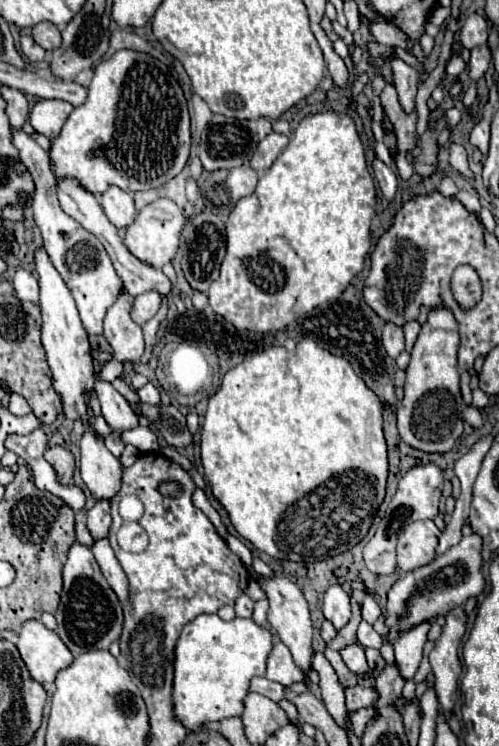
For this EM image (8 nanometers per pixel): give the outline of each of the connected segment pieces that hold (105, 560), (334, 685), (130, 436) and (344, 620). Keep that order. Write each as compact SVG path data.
M98 540L98 542L94 542L92 552L94 552L94 556L96 556L96 562L98 562L100 568L102 568L104 578L108 580L108 584L110 584L112 590L116 592L118 600L120 600L122 604L126 604L126 598L130 598L130 586L128 586L128 582L126 582L126 574L124 574L124 570L120 568L120 564L118 564L118 560L116 560L110 544L108 544L108 540Z
M316 652L314 654L312 668L320 676L320 690L322 690L322 700L324 700L326 710L338 722L338 726L342 726L346 730L346 720L348 720L350 712L346 710L346 704L344 704L344 690L342 690L338 678L336 678L334 668L326 660L324 652Z
M134 428L128 432L122 432L122 442L136 446L140 452L158 452L158 440L156 434L150 428Z
M330 586L326 590L322 610L324 610L326 620L330 620L336 630L340 630L342 626L348 624L348 620L352 616L352 608L350 608L350 598L342 590L342 586Z

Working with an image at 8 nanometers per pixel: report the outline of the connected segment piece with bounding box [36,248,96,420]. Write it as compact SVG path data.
M44 248L36 250L36 270L40 280L40 308L42 308L42 344L48 354L48 364L54 378L54 390L62 398L64 416L68 420L82 420L88 414L88 394L94 390L94 356L90 352L90 340L86 330L82 330L82 320L78 316L74 298L66 288L64 280L52 266Z

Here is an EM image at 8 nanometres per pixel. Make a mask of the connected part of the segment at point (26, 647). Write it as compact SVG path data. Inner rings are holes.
M26 620L22 624L16 648L30 676L40 684L54 682L58 670L70 666L74 660L60 636L38 620Z

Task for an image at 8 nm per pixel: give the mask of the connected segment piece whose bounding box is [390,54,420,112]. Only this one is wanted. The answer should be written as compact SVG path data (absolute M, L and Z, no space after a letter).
M396 54L390 60L390 66L394 70L394 86L398 90L398 98L400 104L406 112L412 112L416 108L414 104L414 96L416 96L416 88L418 88L418 72L408 66L404 60L400 60Z

